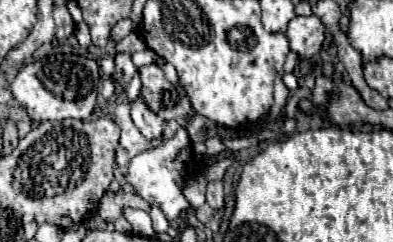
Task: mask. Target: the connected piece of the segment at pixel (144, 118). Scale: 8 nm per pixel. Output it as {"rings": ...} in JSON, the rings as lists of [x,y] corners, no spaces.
{"rings":[[[138,96],[132,102],[130,112],[132,112],[132,120],[134,120],[136,128],[142,132],[144,138],[154,140],[154,138],[158,138],[164,132],[166,120],[162,120],[158,114],[150,112],[150,108],[146,108],[146,102],[142,100],[142,96]]]}

